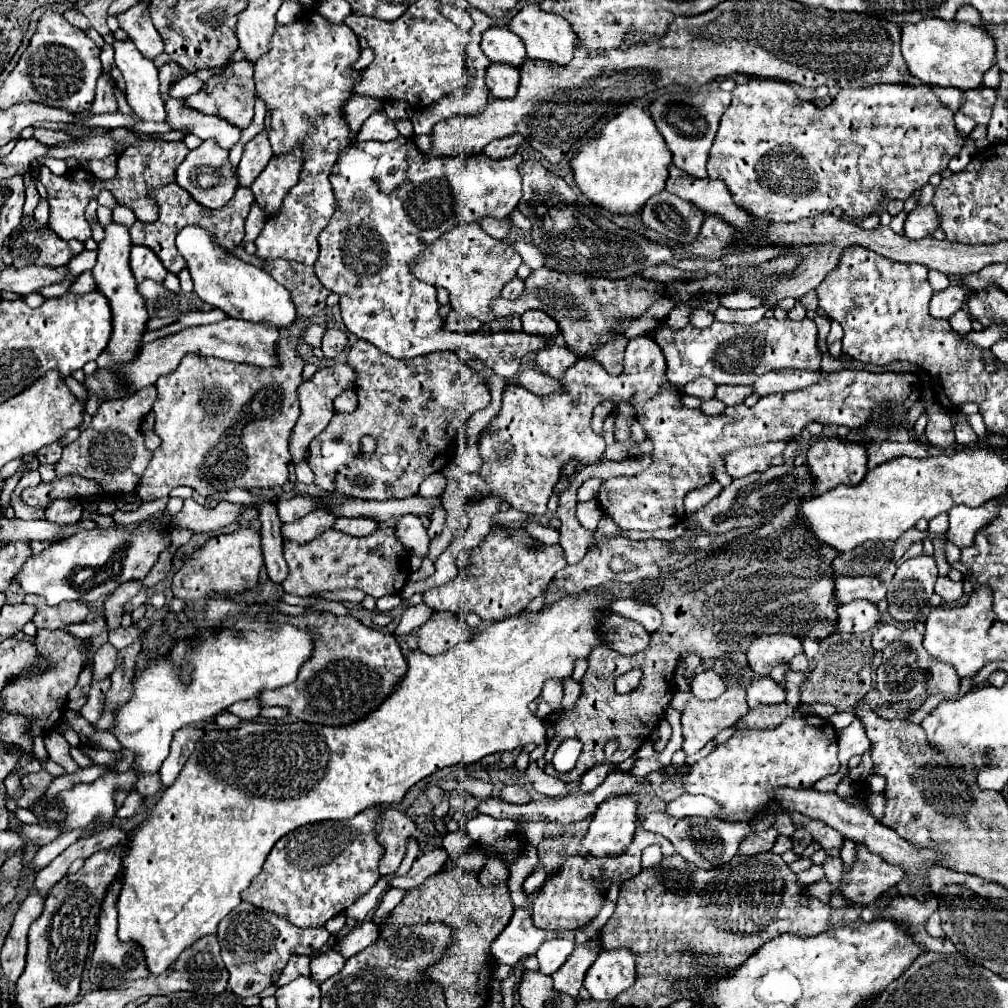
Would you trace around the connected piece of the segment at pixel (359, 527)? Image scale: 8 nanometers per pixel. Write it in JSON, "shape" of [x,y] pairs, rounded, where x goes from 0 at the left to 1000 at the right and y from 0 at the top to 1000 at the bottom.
{"shape":[[[337,514],[331,524],[347,532],[367,532],[375,526],[375,518],[369,514]]]}

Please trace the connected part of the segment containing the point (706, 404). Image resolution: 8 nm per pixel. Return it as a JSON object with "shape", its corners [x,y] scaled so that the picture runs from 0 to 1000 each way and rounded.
{"shape":[[[704,395],[704,397],[698,397],[694,407],[698,407],[700,411],[716,411],[720,407],[720,401],[712,395]]]}

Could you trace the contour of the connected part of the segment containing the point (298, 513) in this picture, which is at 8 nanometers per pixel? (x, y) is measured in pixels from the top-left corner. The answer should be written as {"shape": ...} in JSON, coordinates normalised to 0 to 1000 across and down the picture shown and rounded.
{"shape":[[[290,492],[288,496],[276,498],[276,512],[278,512],[280,518],[292,518],[292,516],[296,516],[296,514],[300,514],[300,512],[312,508],[312,506],[313,506],[313,498],[308,492]]]}

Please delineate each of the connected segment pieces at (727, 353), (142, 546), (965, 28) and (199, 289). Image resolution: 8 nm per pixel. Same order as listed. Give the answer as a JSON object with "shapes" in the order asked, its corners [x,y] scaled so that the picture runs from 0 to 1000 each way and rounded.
{"shapes":[[[[756,315],[754,319],[744,323],[708,317],[706,323],[698,327],[692,327],[688,323],[665,327],[665,323],[659,321],[651,327],[649,337],[659,349],[663,363],[661,373],[673,387],[677,387],[679,381],[688,377],[690,373],[702,373],[708,377],[708,381],[748,381],[752,373],[766,367],[813,367],[815,359],[812,325],[802,315],[794,319],[770,319],[768,315]]],[[[83,506],[81,514],[95,517],[98,524],[81,526],[67,536],[54,538],[50,544],[42,546],[38,552],[30,552],[22,565],[14,571],[14,579],[24,589],[44,591],[50,601],[63,595],[93,597],[99,591],[107,591],[115,585],[117,579],[125,575],[143,575],[147,565],[157,556],[157,550],[167,544],[169,528],[149,528],[147,522],[155,514],[169,514],[165,508],[153,510],[143,516],[143,530],[129,532],[127,528],[113,526],[109,512],[99,512]]],[[[915,18],[909,24],[895,24],[893,46],[903,73],[923,85],[970,87],[976,71],[986,63],[986,40],[964,24],[948,24],[933,18]]],[[[196,224],[181,226],[175,234],[175,246],[185,258],[194,292],[204,302],[222,308],[230,315],[266,319],[276,325],[284,325],[294,317],[294,306],[288,298],[288,290],[278,284],[266,270],[250,264],[248,260],[242,260],[230,248],[224,248],[220,242],[216,242],[208,228]]]]}

